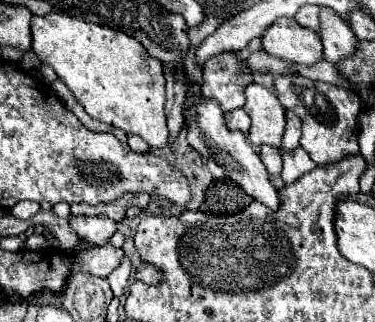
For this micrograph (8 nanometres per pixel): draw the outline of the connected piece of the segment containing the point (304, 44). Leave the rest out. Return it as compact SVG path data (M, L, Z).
M286 17L278 19L262 35L262 49L278 59L300 65L314 65L324 57L320 35Z

